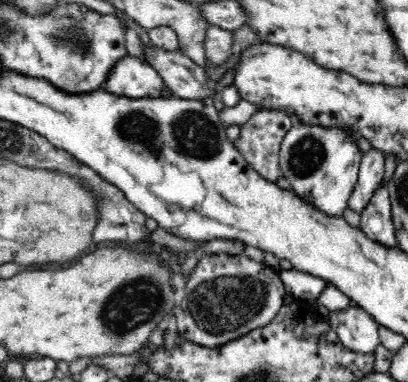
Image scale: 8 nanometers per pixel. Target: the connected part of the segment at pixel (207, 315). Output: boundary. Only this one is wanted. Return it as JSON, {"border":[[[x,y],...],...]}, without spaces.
{"border":[[[205,255],[185,279],[187,297],[173,307],[177,333],[185,343],[201,347],[223,347],[259,327],[269,325],[279,309],[289,301],[279,271],[247,255]]]}

